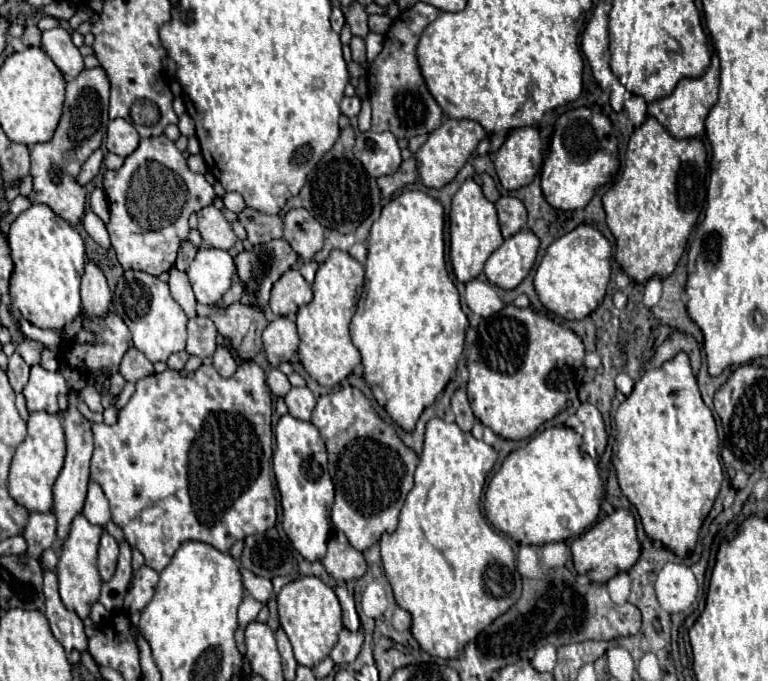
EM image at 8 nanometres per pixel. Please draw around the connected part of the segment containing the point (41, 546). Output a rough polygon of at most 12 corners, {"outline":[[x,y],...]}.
{"outline":[[53,512],[31,514],[21,536],[39,558],[55,546]]}

